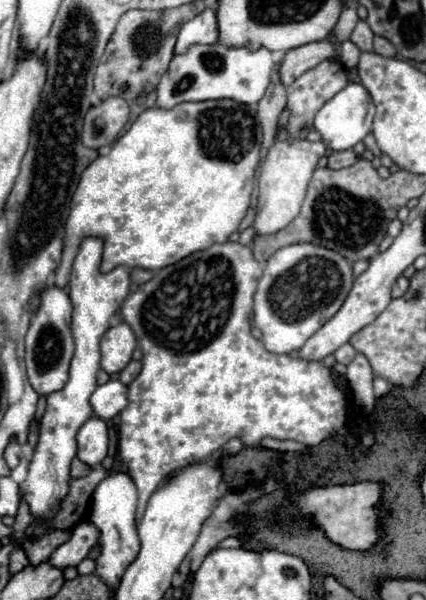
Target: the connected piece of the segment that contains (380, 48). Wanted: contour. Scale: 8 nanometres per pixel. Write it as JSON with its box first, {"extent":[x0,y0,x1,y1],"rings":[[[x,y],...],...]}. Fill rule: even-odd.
{"extent":[375,36,395,58],"rings":[[[375,36],[375,52],[385,56],[385,58],[393,58],[395,56],[395,46],[387,38]]]}

